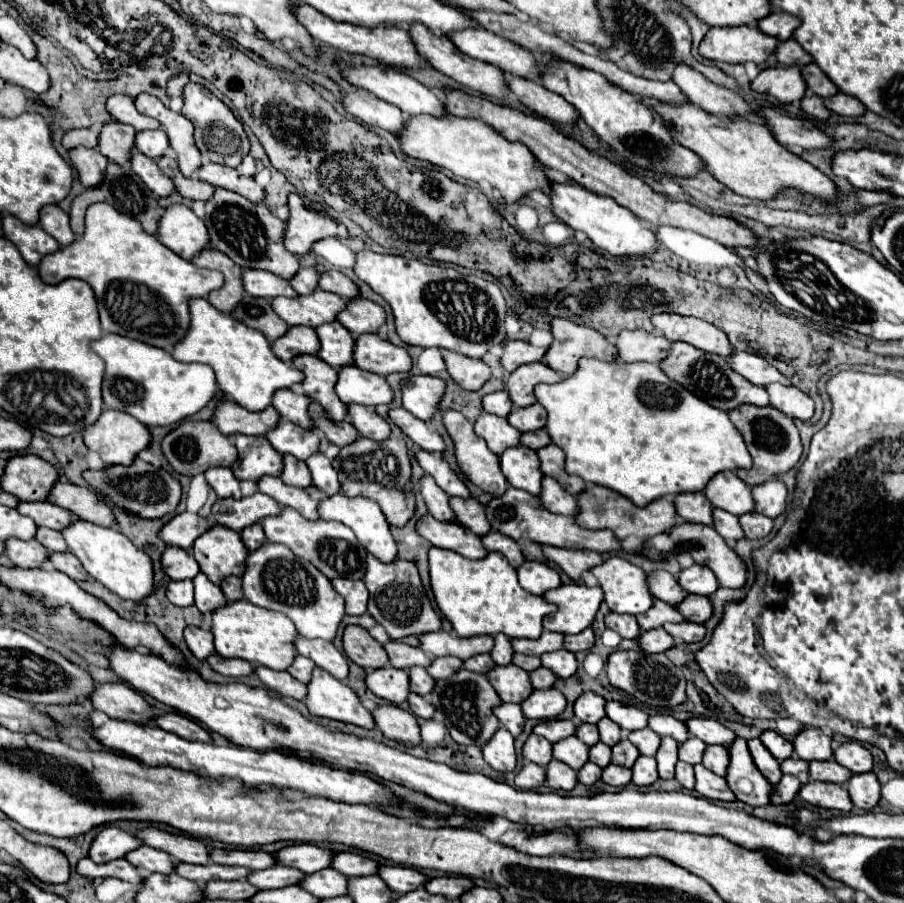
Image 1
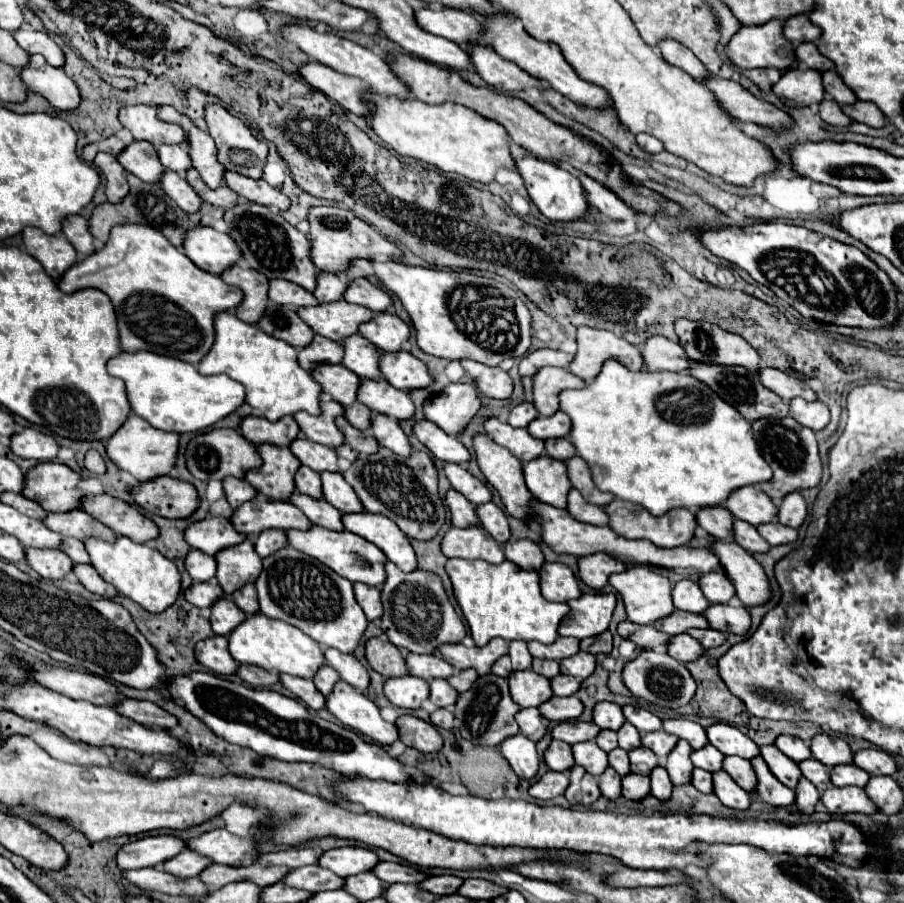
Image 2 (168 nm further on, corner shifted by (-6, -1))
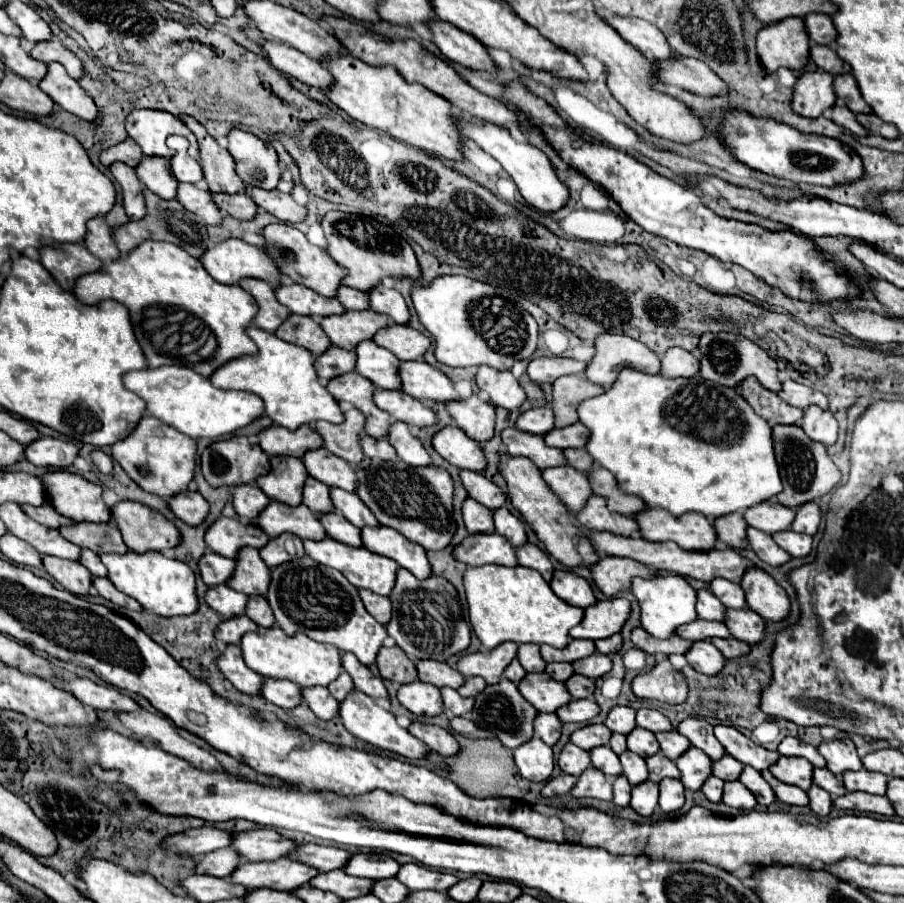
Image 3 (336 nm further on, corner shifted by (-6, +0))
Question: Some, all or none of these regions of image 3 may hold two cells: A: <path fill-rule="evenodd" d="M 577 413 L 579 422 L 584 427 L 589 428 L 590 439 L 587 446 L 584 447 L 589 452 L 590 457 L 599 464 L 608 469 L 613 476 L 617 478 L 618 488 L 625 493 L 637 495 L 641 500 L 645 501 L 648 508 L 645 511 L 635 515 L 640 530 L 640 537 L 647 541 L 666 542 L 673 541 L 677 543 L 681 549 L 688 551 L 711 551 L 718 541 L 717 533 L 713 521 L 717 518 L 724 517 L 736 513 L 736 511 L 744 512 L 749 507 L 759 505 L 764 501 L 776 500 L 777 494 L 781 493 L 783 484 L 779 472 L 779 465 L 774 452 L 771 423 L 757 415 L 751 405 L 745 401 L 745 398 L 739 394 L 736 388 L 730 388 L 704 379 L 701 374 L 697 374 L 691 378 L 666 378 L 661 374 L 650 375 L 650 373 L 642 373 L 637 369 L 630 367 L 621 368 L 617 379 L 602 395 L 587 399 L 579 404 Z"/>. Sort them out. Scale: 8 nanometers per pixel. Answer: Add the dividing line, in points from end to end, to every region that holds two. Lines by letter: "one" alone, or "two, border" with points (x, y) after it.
A: two, border (648, 508), (664, 508), (674, 515), (690, 511), (700, 512), (712, 521)

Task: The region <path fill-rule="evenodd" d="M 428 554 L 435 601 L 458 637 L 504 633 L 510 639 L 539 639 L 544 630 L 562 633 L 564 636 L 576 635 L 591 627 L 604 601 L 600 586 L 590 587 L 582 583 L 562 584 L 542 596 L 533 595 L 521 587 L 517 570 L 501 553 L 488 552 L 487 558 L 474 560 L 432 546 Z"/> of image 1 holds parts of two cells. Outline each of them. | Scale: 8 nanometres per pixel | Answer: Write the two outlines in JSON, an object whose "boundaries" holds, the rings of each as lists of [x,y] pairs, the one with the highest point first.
{"boundaries":[[[[438,549],[429,550],[429,572],[432,592],[442,615],[450,621],[458,637],[471,638],[478,635],[494,636],[504,633],[510,639],[539,639],[543,634],[542,621],[545,616],[555,613],[556,605],[548,603],[544,597],[525,591],[518,581],[518,573],[501,553],[488,552],[487,558],[467,559],[458,553]]],[[[582,583],[562,584],[558,589],[550,589],[542,595],[548,603],[556,605],[555,613],[542,621],[544,630],[562,633],[564,636],[582,633],[590,628],[604,593],[600,586],[587,586]]]]}

